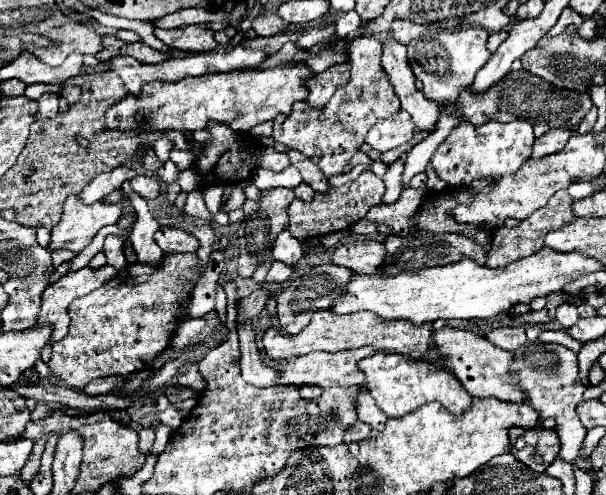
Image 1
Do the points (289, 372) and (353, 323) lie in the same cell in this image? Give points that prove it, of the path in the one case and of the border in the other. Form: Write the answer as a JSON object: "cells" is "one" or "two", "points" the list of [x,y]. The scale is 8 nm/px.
{"cells":"two","points":[[278,363],[295,360],[307,353],[336,353],[349,349],[358,349],[365,345],[375,345],[378,350]]}

